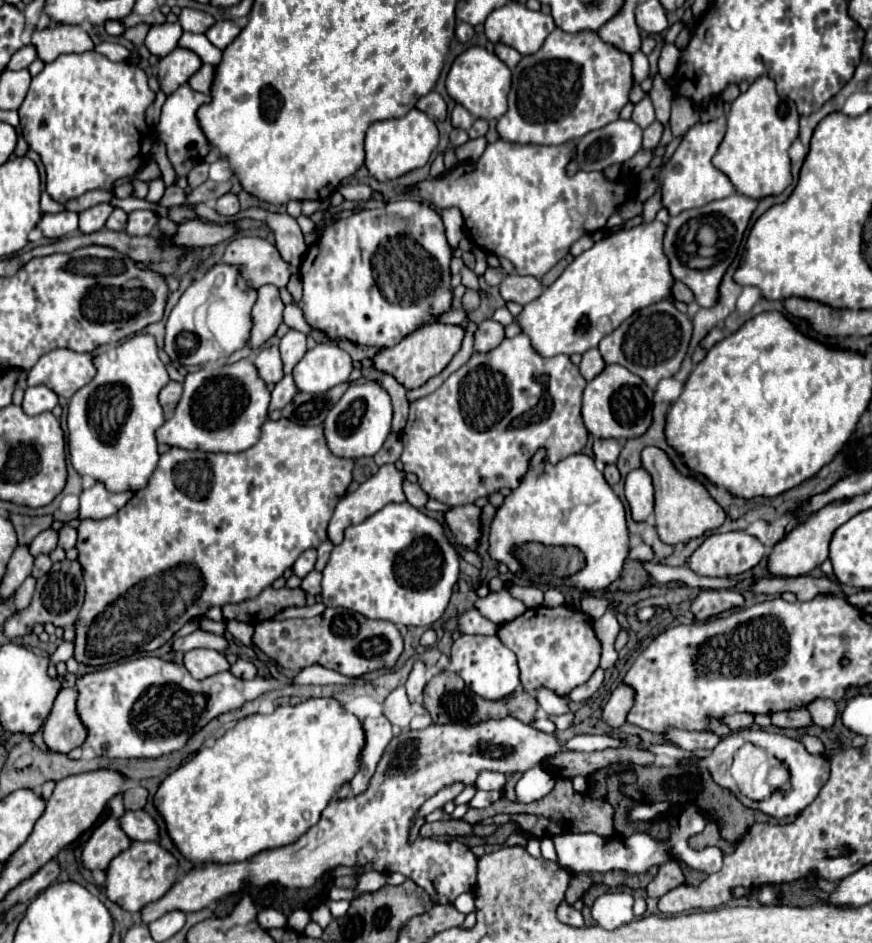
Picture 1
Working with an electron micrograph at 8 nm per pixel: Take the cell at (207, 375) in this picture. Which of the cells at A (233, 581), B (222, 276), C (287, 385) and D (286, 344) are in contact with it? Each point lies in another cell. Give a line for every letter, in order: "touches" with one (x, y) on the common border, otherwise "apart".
A: touches (248, 447)
B: touches (204, 365)
C: touches (269, 402)
D: apart

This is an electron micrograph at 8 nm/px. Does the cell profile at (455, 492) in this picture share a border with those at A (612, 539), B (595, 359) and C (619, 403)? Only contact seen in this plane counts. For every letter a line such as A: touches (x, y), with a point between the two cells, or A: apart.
A: touches (545, 461)
B: touches (581, 374)
C: touches (580, 410)

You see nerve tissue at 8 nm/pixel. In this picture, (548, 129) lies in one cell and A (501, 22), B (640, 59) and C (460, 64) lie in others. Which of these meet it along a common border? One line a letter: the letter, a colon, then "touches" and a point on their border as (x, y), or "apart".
A: touches (541, 46)
B: touches (632, 69)
C: touches (508, 94)

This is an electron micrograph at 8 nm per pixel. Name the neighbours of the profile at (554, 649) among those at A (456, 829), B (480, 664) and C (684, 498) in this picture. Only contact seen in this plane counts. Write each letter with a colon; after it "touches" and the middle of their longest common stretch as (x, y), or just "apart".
A: apart
B: touches (515, 655)
C: apart

